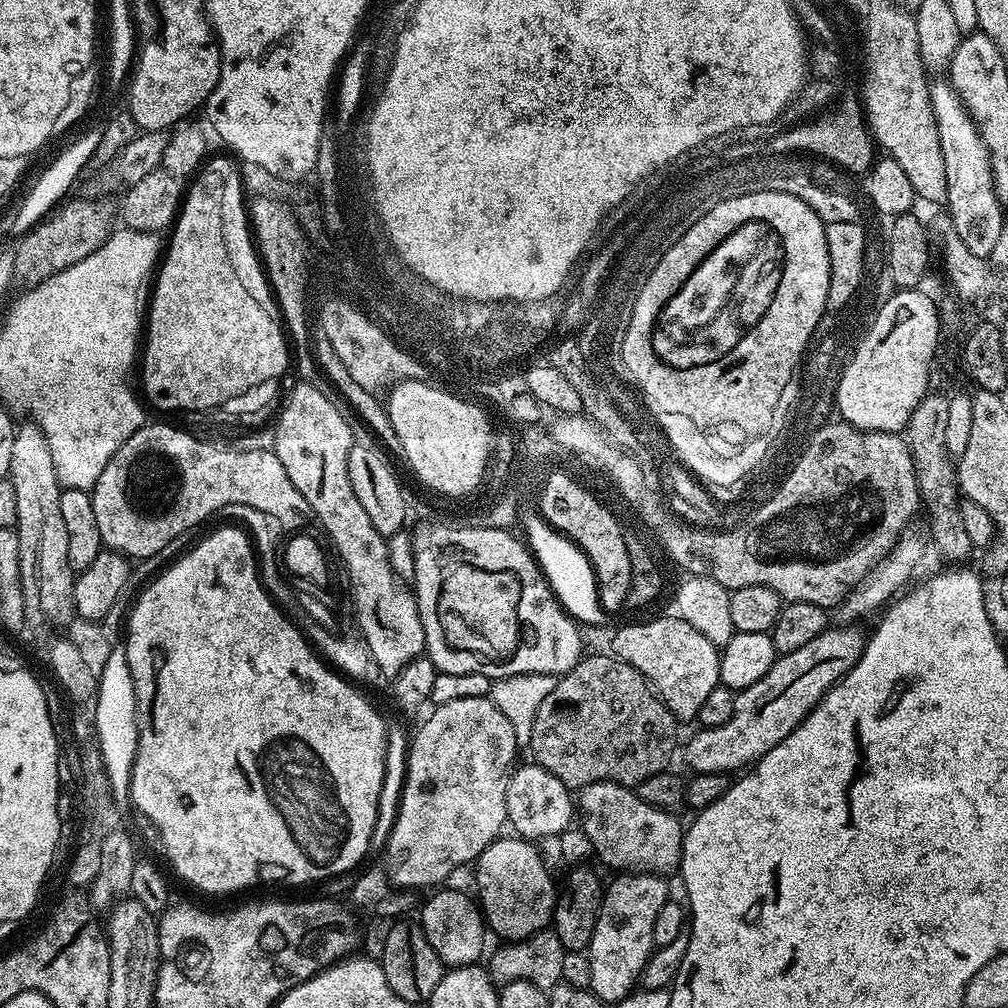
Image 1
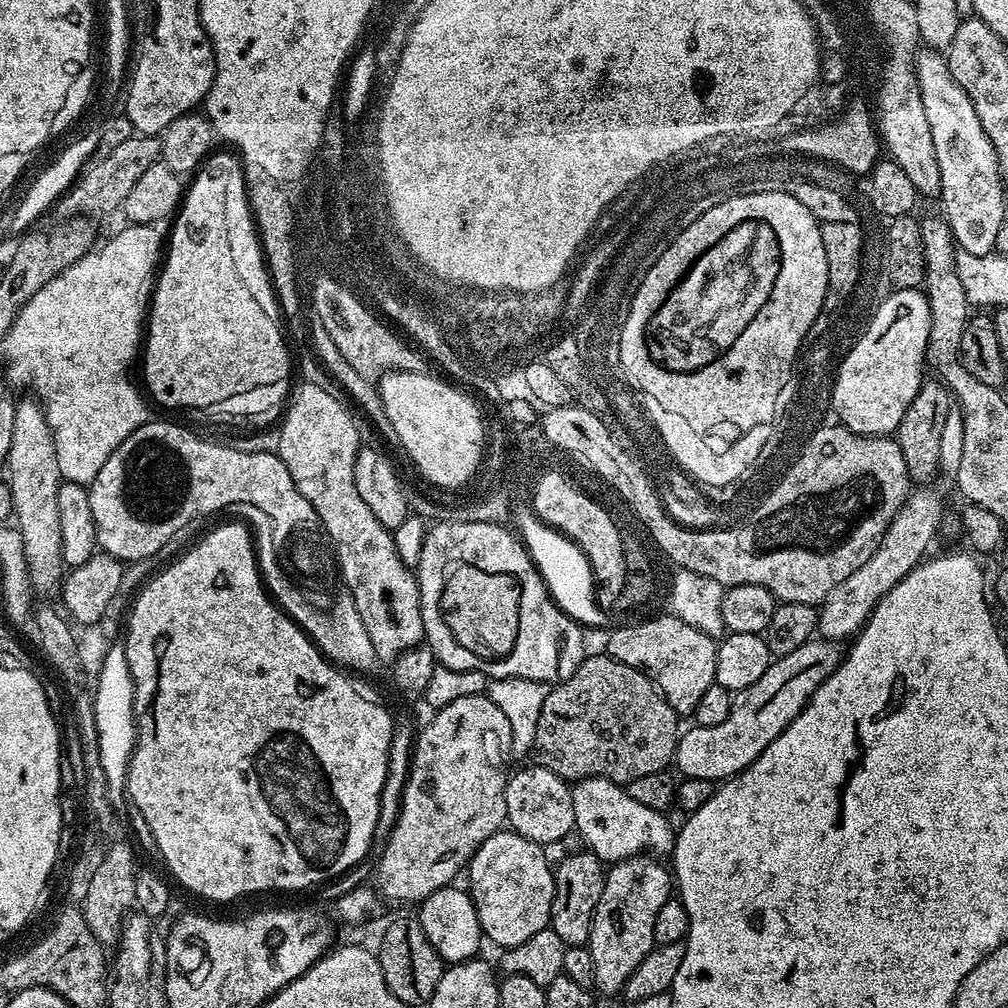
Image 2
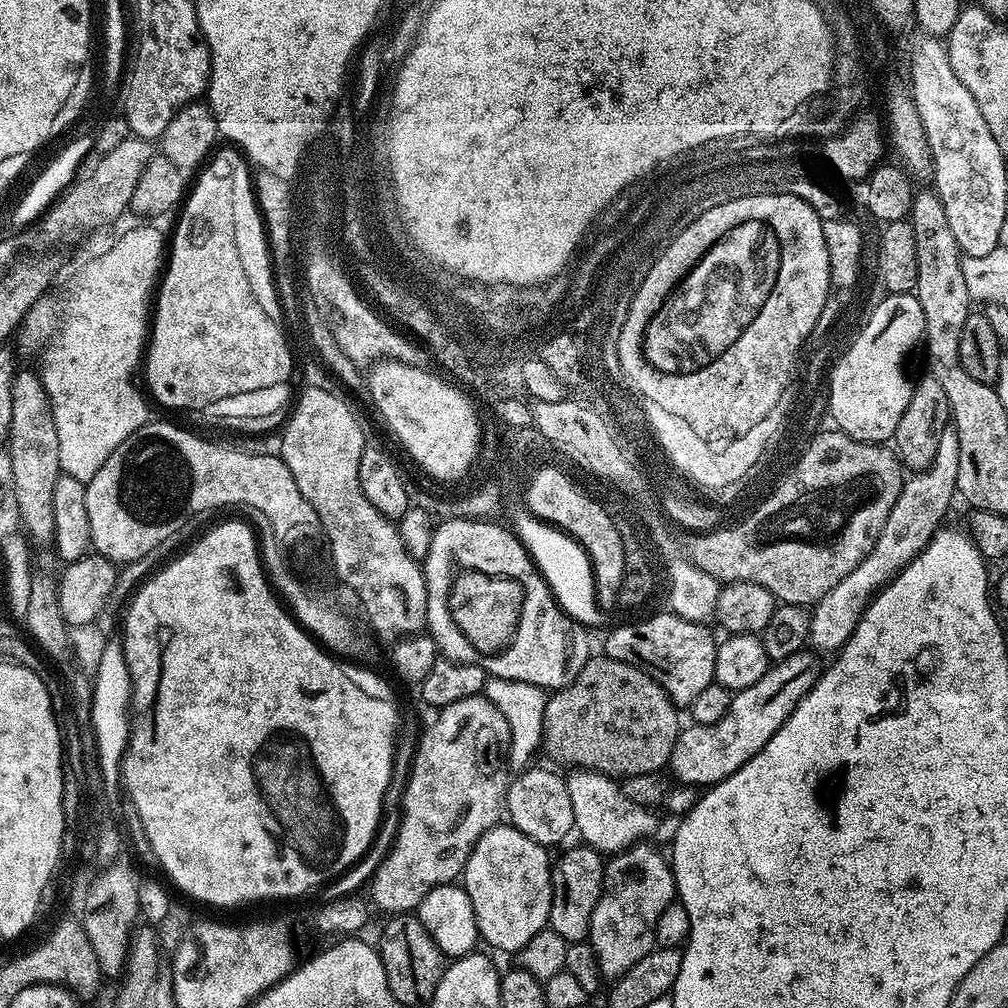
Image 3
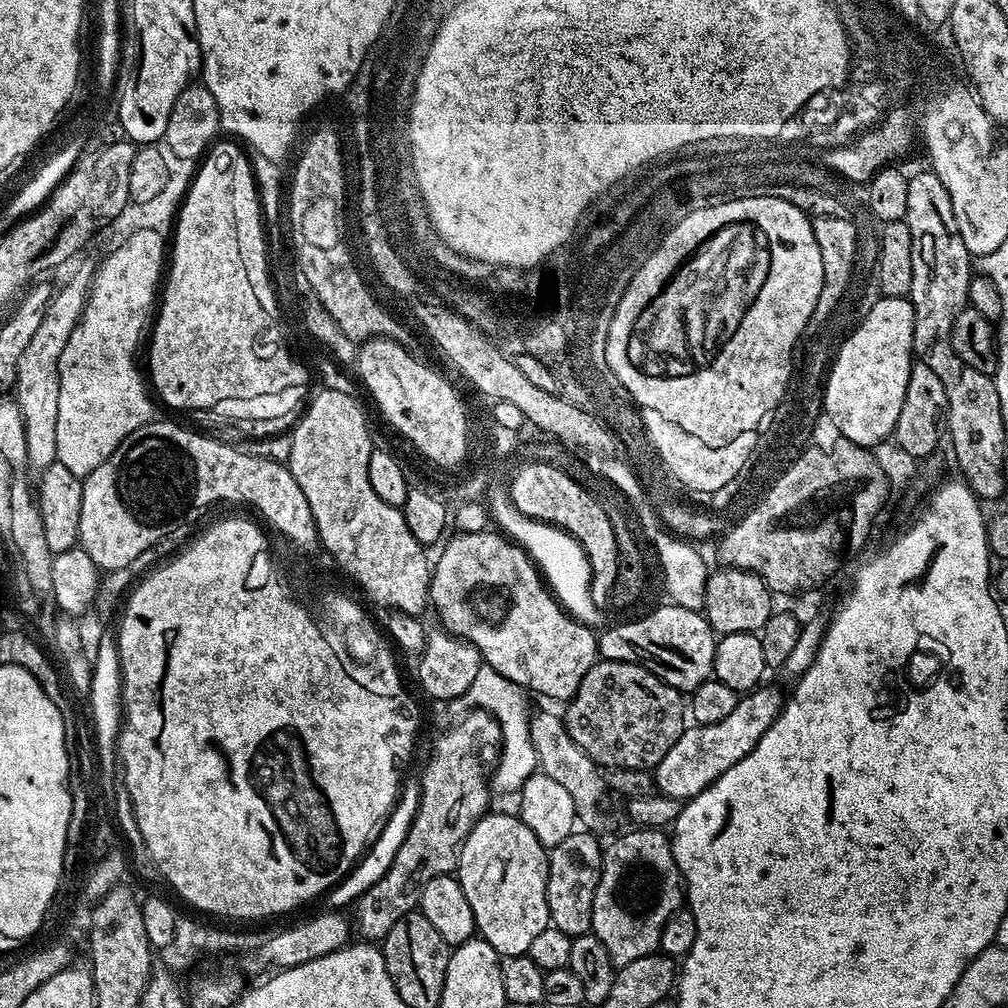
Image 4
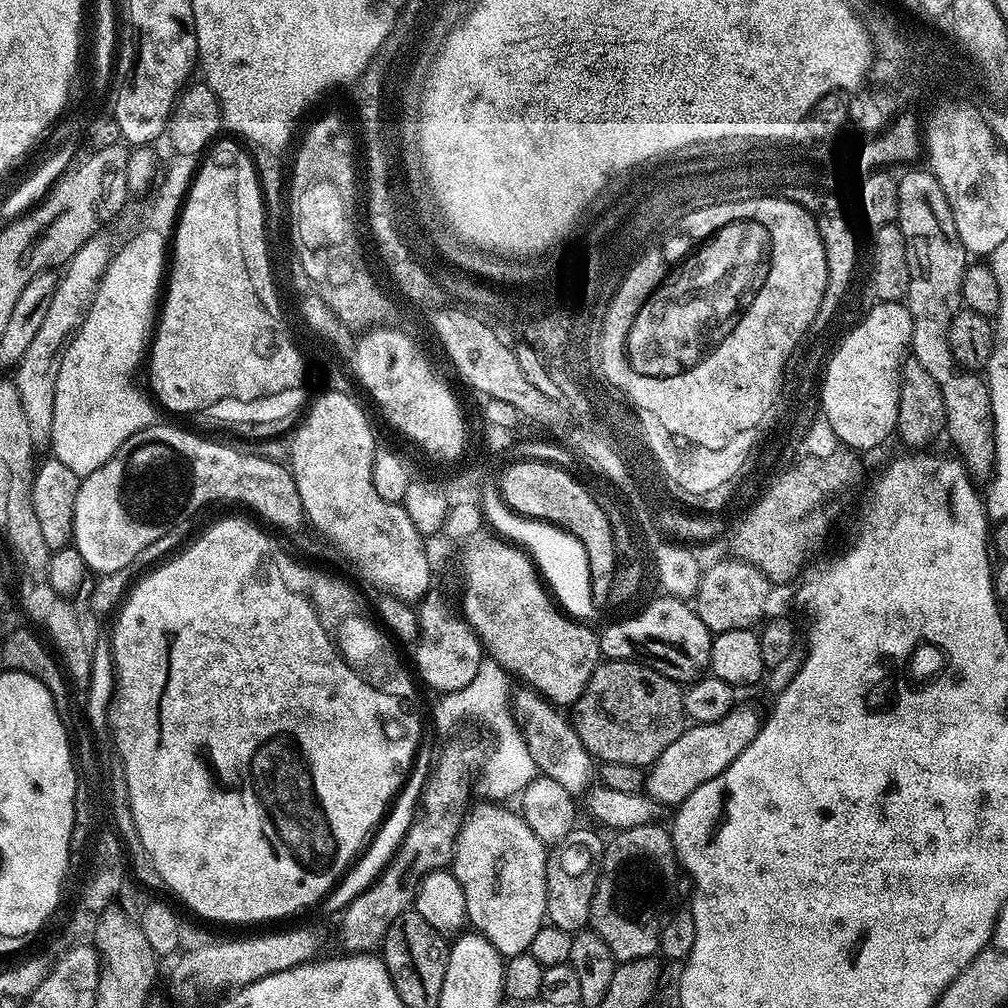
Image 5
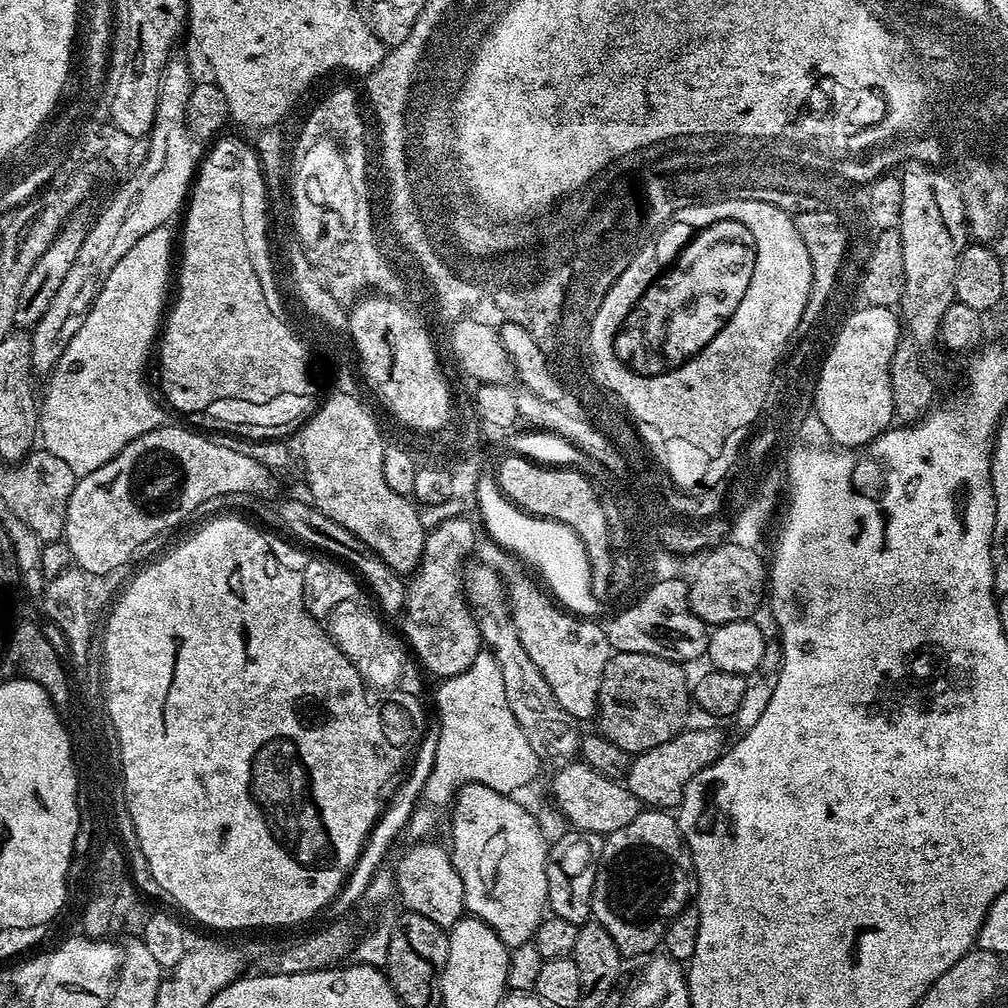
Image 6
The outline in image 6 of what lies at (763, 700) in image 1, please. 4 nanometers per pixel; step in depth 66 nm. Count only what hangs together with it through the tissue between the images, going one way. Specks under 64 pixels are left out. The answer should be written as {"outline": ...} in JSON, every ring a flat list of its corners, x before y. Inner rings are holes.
{"outline":[[700,728,697,732,685,730,662,746,639,753,628,771,626,786,640,799,641,805,649,809,675,809,684,796,684,787,690,782,690,778,719,760,725,748,723,738,708,728]]}

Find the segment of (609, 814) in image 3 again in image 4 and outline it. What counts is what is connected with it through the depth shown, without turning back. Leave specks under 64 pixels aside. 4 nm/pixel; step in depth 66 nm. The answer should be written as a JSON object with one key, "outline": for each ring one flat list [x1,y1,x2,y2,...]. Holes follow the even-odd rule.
{"outline":[[540,712,531,717,530,735,536,751,536,762,541,773,554,778,559,785,566,788,574,800,577,817,588,824,600,820,600,799,606,796,606,780,601,769,570,738,563,719,552,712],[601,772,601,776,600,776]]}

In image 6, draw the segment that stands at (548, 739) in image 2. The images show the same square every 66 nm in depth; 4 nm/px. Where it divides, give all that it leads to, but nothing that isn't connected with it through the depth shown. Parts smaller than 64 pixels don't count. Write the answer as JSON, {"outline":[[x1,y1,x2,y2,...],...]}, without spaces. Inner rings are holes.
{"outline":[[616,652,609,655,606,670,602,670,602,682,596,695,599,735,629,754,648,752,662,746,668,740,685,731,690,708,690,680,684,677,685,669,672,660,663,660,645,652]]}

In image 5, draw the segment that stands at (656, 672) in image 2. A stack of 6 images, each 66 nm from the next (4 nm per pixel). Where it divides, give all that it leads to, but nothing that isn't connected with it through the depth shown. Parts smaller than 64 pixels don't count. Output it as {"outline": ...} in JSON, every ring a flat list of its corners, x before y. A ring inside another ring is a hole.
{"outline":[[663,594,650,599,650,605,652,608,648,608,639,620,632,620,623,627,612,622,604,633,599,633,601,657,604,660,639,660,677,682,697,679,709,667,713,633,709,632,702,618,698,618,695,607,683,599]]}

